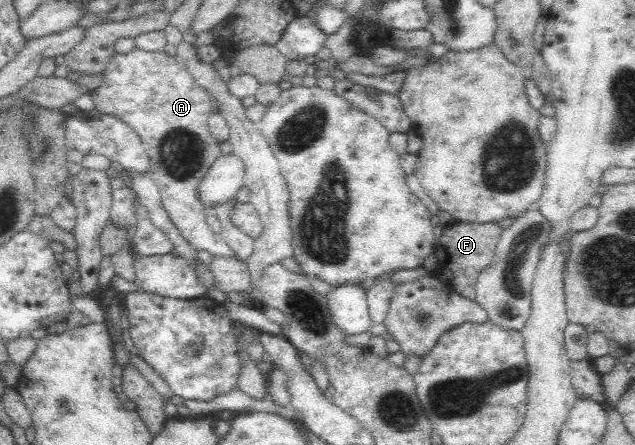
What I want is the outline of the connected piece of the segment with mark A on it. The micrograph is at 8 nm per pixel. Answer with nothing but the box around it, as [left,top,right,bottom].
[91,48,237,258]

